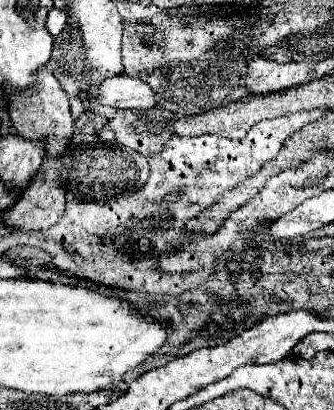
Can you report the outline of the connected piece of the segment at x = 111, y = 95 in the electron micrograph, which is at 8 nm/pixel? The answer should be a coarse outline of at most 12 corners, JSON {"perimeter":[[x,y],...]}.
{"perimeter":[[119,75],[89,91],[87,105],[149,109],[153,89]]}

